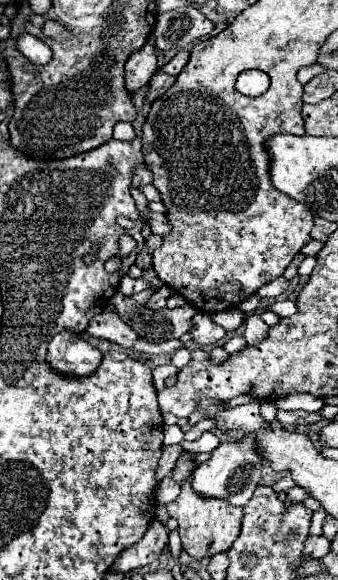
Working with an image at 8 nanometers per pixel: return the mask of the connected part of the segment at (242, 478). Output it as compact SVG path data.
M243 439L243 441L229 441L221 443L213 453L211 459L201 463L193 471L193 491L197 491L201 497L217 497L223 501L229 501L235 507L245 507L247 501L251 499L255 487L259 485L261 479L261 467L263 459L257 453L257 447L253 447L253 439Z

